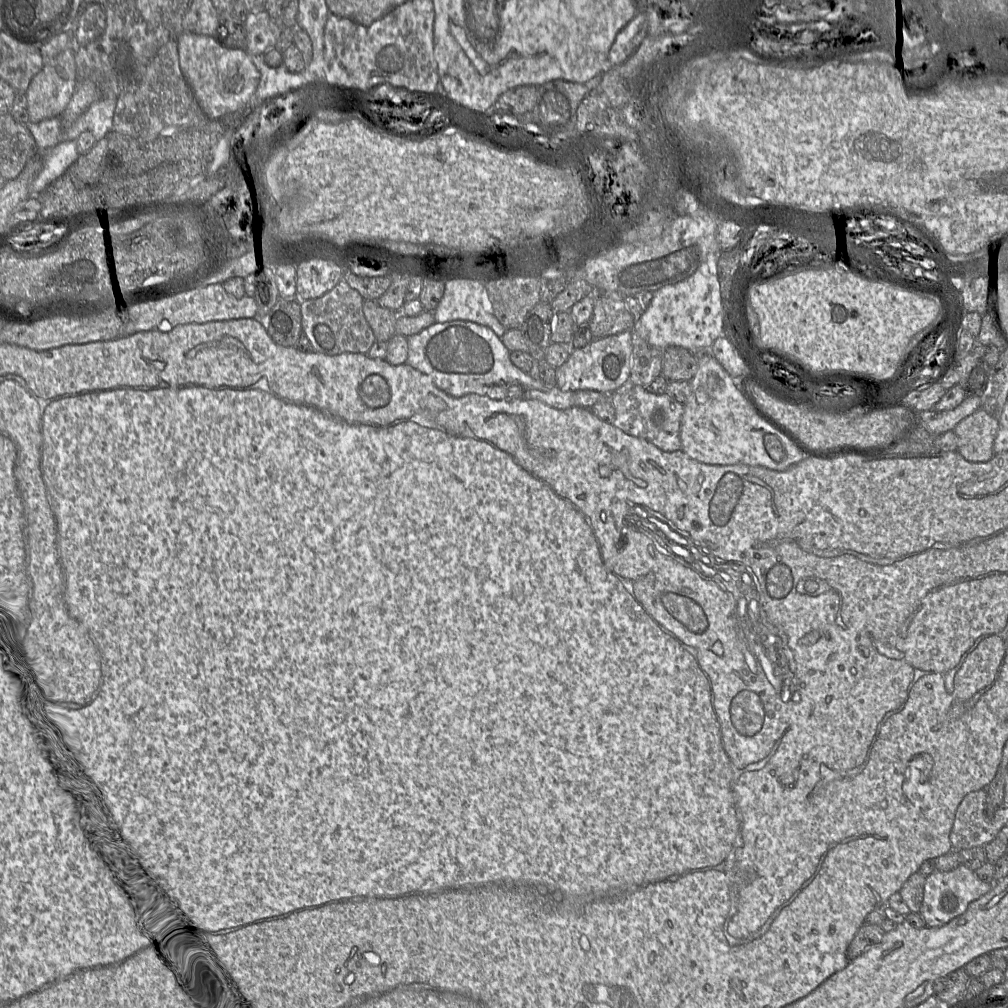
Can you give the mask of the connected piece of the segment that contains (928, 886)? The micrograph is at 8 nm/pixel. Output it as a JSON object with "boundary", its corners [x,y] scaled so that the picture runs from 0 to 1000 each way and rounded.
{"boundary":[[[954,857],[940,865],[933,865],[928,862],[919,871],[916,895],[912,906],[920,920],[935,920],[955,907],[963,895],[979,887],[985,878],[986,876],[972,873],[967,864]]]}

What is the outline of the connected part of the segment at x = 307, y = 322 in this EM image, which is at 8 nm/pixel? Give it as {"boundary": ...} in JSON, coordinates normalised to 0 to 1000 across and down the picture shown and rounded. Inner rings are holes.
{"boundary":[[[340,277],[326,290],[299,301],[300,328],[311,348],[322,352],[364,351],[373,335],[360,312],[360,295]]]}

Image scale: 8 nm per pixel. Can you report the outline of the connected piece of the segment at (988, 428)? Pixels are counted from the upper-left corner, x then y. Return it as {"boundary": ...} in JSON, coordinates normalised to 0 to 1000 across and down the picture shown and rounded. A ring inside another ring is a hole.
{"boundary":[[[972,405],[945,426],[950,434],[949,446],[962,458],[978,458],[986,451],[986,437],[991,418]]]}

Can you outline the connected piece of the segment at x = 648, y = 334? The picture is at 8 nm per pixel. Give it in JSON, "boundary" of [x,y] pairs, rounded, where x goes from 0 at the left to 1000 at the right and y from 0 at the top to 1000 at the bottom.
{"boundary":[[[701,256],[692,267],[681,277],[661,283],[648,290],[642,308],[629,319],[627,331],[652,346],[678,344],[688,350],[703,348],[708,338],[717,332],[717,297],[712,277],[713,256]]]}

